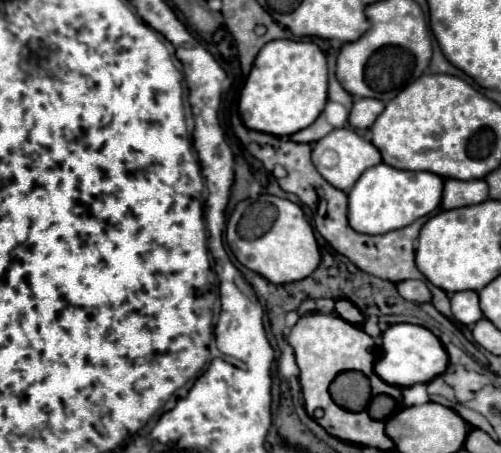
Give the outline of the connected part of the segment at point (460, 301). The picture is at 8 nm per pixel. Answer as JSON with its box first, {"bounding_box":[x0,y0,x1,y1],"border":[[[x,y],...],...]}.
{"bounding_box":[451,291,483,325],"border":[[[459,291],[451,295],[451,311],[453,317],[463,325],[473,325],[483,319],[479,307],[479,295],[475,291]]]}

